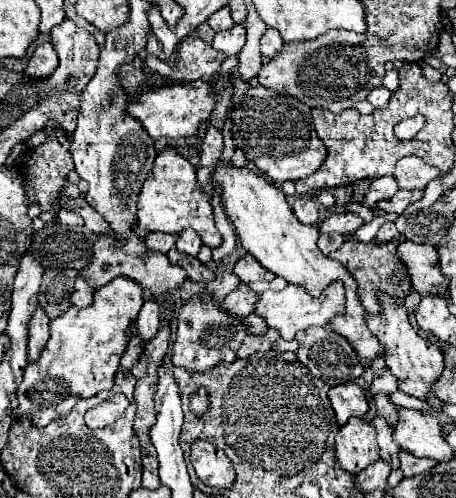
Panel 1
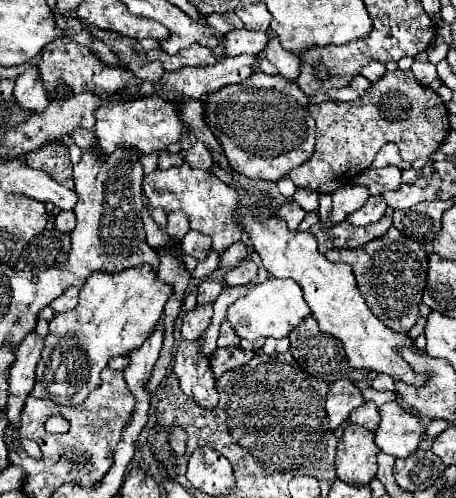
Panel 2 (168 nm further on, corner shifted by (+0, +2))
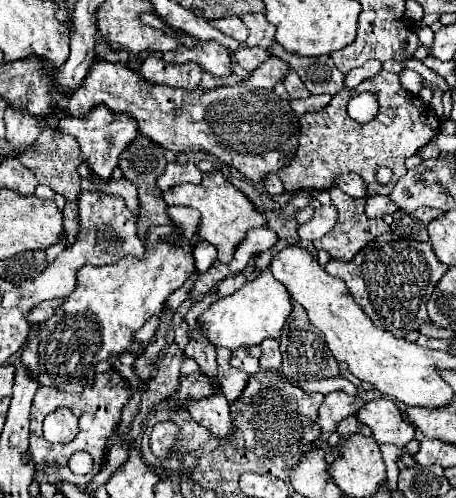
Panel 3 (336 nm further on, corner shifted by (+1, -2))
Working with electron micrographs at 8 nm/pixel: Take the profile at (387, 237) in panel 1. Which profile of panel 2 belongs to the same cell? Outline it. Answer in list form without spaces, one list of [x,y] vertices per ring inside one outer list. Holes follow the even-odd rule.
[[[383,216],[377,224],[369,224],[369,226],[353,226],[353,224],[341,222],[329,228],[325,232],[325,238],[333,242],[333,248],[359,248],[369,240],[375,240],[377,236],[381,236],[391,224],[393,220],[389,216]]]

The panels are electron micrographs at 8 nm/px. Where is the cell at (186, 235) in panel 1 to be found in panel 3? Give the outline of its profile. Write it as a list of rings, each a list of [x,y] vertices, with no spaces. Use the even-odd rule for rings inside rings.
[[[198,240],[192,246],[192,256],[194,256],[196,270],[206,272],[216,262],[216,248],[212,248],[212,244],[208,244],[206,240]]]

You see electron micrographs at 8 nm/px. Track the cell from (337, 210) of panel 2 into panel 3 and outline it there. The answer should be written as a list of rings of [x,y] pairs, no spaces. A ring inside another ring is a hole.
[[[332,204],[320,206],[308,224],[298,226],[298,236],[302,240],[314,242],[314,240],[326,236],[326,232],[330,232],[334,228],[334,224],[336,224],[336,208],[332,208]]]

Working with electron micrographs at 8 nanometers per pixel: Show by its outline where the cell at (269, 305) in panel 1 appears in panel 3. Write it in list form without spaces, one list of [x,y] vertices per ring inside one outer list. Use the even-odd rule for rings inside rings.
[[[266,268],[256,278],[248,280],[232,296],[214,302],[198,318],[198,322],[204,326],[206,336],[214,346],[224,346],[228,350],[238,350],[238,348],[250,350],[252,346],[262,344],[262,340],[266,338],[280,338],[282,328],[286,326],[290,314],[292,314],[292,296],[288,288],[284,288],[284,284],[272,278],[272,272]]]

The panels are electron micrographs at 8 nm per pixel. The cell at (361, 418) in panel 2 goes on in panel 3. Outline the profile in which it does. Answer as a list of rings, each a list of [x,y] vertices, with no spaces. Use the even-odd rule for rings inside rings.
[[[348,416],[348,418],[344,418],[338,424],[338,434],[340,436],[348,436],[352,432],[364,432],[364,434],[368,434],[368,428],[362,428],[360,426],[360,420],[356,420],[356,416]]]

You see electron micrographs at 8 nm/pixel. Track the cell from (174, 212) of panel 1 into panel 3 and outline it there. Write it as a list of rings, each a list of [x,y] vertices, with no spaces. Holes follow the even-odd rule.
[[[220,170],[212,174],[204,174],[200,184],[178,184],[176,188],[170,188],[168,192],[162,192],[162,198],[168,206],[190,206],[200,212],[200,224],[198,224],[198,236],[206,242],[210,242],[218,250],[218,260],[228,262],[234,254],[234,248],[244,240],[246,232],[256,226],[266,226],[266,218],[254,208],[254,204],[238,190],[234,188]]]

